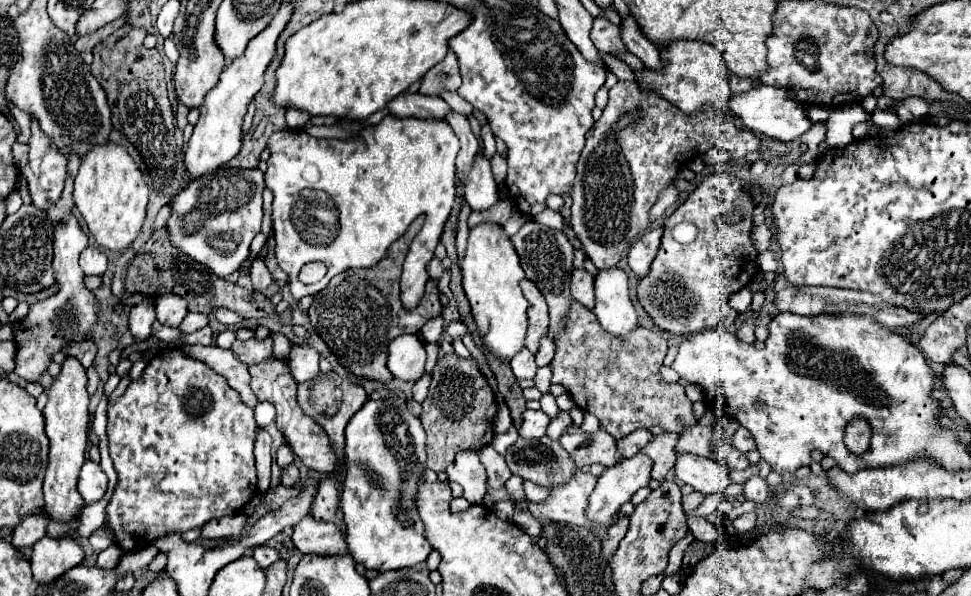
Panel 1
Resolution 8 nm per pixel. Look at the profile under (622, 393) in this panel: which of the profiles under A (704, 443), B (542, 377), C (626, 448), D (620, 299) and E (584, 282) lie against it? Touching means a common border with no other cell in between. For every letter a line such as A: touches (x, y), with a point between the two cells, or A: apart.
A: touches (688, 426)
B: touches (552, 373)
C: touches (632, 432)
D: touches (608, 332)
E: touches (582, 305)

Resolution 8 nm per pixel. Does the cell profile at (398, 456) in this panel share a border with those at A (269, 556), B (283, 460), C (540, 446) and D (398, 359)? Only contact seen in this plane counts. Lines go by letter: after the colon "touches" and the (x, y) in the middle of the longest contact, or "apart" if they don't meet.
A: apart
B: apart
C: apart
D: apart

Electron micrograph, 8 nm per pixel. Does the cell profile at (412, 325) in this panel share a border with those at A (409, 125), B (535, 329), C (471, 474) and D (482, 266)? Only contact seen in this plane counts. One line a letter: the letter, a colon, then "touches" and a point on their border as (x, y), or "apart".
A: touches (400, 290)
B: apart
C: apart
D: apart

